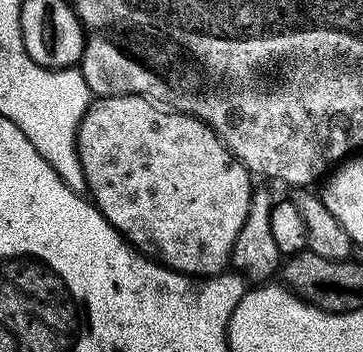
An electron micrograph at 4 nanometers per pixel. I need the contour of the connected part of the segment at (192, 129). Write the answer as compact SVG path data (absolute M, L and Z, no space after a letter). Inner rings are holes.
M129 94L108 96L106 98L98 97L91 102L90 108L86 110L86 116L82 119L80 154L82 156L82 172L86 177L89 198L94 206L97 207L98 212L122 234L122 238L131 247L161 263L163 267L169 267L172 271L186 273L194 269L190 267L206 267L205 274L213 277L223 274L231 266L230 254L232 253L232 245L244 225L244 217L248 217L248 205L252 194L252 186L250 187L252 175L241 161L230 154L229 149L224 146L218 134L205 121L197 119L195 115L167 111L142 95Z

